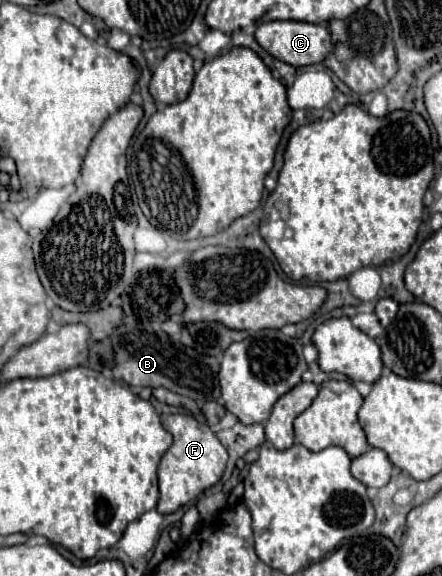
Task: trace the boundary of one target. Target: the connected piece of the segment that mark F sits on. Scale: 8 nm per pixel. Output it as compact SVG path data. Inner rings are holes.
M168 415L164 417L162 425L172 433L174 443L164 453L160 465L158 465L158 481L160 481L160 499L158 499L158 511L160 513L174 513L182 505L194 501L202 491L218 483L218 479L224 473L228 453L224 445L218 441L218 437L210 431L208 423L200 423L192 415Z

